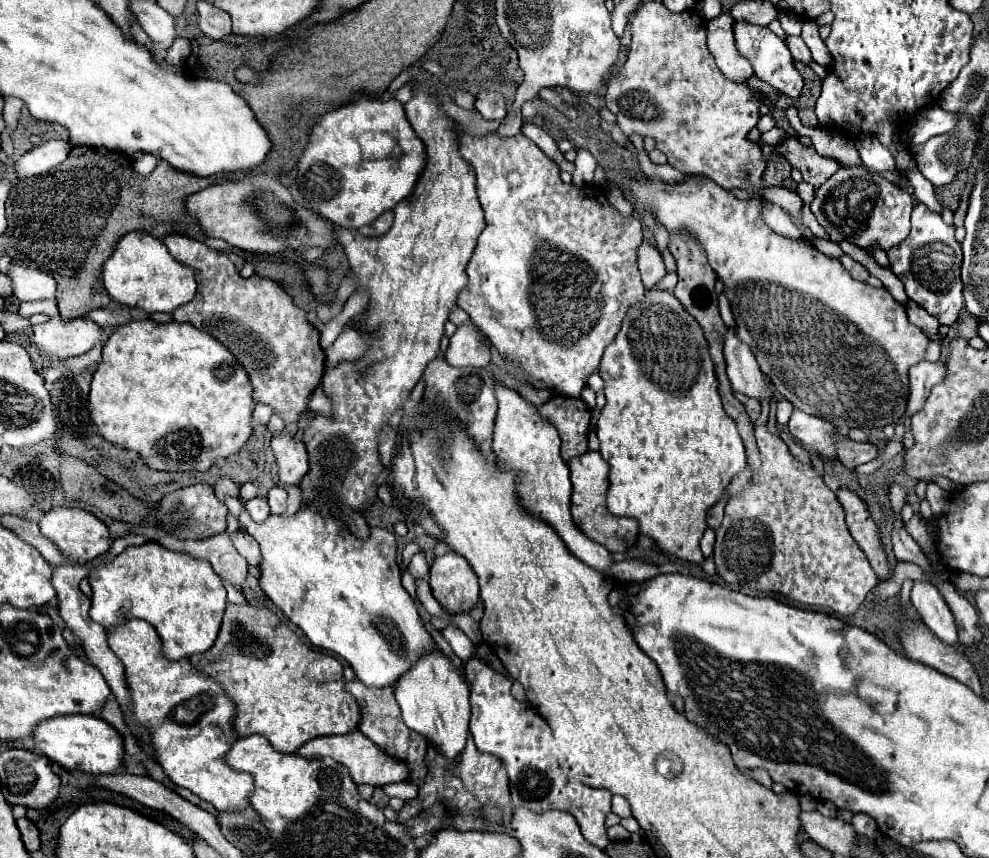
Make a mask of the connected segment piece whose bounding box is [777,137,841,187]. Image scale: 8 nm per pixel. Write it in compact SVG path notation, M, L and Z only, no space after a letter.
M787 137L777 147L779 147L779 153L783 153L783 157L793 167L797 167L801 171L803 179L813 187L823 185L833 173L837 173L841 169L841 163L837 159L819 155L813 147L801 145L797 137Z

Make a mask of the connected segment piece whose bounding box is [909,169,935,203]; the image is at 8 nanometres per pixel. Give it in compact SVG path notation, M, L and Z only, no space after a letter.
M913 169L913 171L909 173L909 181L911 181L911 187L915 189L915 197L917 197L919 201L923 201L923 203L933 201L933 197L935 197L933 185L931 185L917 169Z

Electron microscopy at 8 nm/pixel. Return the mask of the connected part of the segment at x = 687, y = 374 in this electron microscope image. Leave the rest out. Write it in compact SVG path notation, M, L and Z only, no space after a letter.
M649 289L645 293L645 299L641 301L641 305L633 305L633 309L629 309L621 331L615 335L611 345L605 349L605 353L601 357L601 365L599 365L599 375L605 383L605 397L607 397L607 403L605 403L601 417L597 421L597 437L601 441L599 453L603 455L603 459L611 467L611 471L609 471L609 483L611 485L607 489L607 509L613 515L637 519L639 521L639 533L651 537L663 551L667 551L667 553L671 553L679 559L693 561L697 565L703 563L705 557L699 549L699 539L703 537L703 531L707 529L707 523L705 523L707 511L721 499L721 495L725 493L725 487L731 483L731 479L737 477L747 467L747 461L745 461L745 447L741 445L741 437L737 433L737 427L733 425L733 419L723 411L721 397L717 393L715 367L713 367L713 361L709 357L709 347L707 347L707 341L703 337L701 325L695 321L693 315L689 315L685 311L685 307L677 301L677 297L673 297L673 293Z

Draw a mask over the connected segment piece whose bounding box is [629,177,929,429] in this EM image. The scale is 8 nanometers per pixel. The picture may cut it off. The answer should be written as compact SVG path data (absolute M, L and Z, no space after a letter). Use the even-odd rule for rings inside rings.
M685 177L683 181L679 183L665 183L661 179L631 179L629 181L629 187L631 187L631 193L637 201L641 201L647 209L647 213L651 213L655 217L657 223L661 223L669 233L689 233L703 249L705 249L705 255L709 259L709 265L713 267L713 271L717 273L717 277L723 281L725 285L725 295L731 303L731 311L733 311L733 317L735 317L735 333L737 337L741 337L743 343L747 343L761 367L761 371L771 379L771 383L775 385L775 389L795 405L795 409L801 409L803 413L809 413L809 415L815 415L815 417L821 417L837 427L845 427L845 429L851 429L851 427L861 427L861 429L883 429L885 425L891 425L891 423L897 423L901 419L901 415L905 415L905 409L907 409L907 399L909 399L909 377L907 377L907 371L911 365L919 363L925 359L925 349L927 349L927 343L929 339L921 333L921 329L917 329L909 319L907 319L907 313L905 313L905 307L901 303L897 303L883 287L881 289L875 289L863 281L855 281L847 271L845 267L841 265L839 259L831 259L827 255L823 255L821 251L817 251L807 239L787 239L787 237L781 237L777 235L775 231L771 231L763 217L761 217L761 199L757 197L751 197L747 201L743 199L737 199L731 191L725 191L721 189L717 183L713 183L709 177L701 177L701 185L699 185L699 177Z

